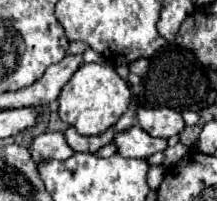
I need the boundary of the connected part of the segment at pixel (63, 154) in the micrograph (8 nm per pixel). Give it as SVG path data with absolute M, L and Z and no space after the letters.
M44 132L32 140L32 158L36 162L40 160L68 160L74 154L74 150L68 146L66 138L62 138L62 132Z

